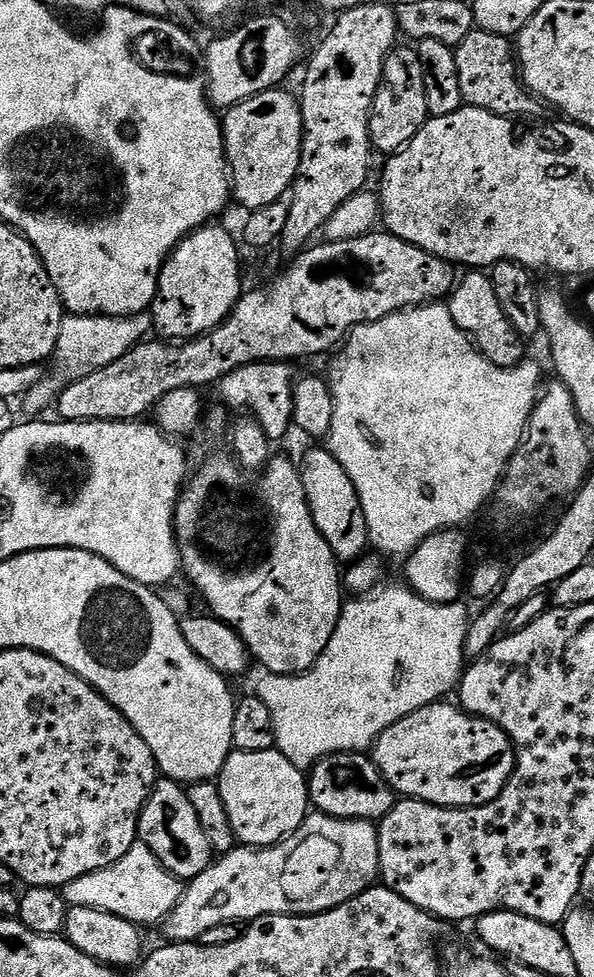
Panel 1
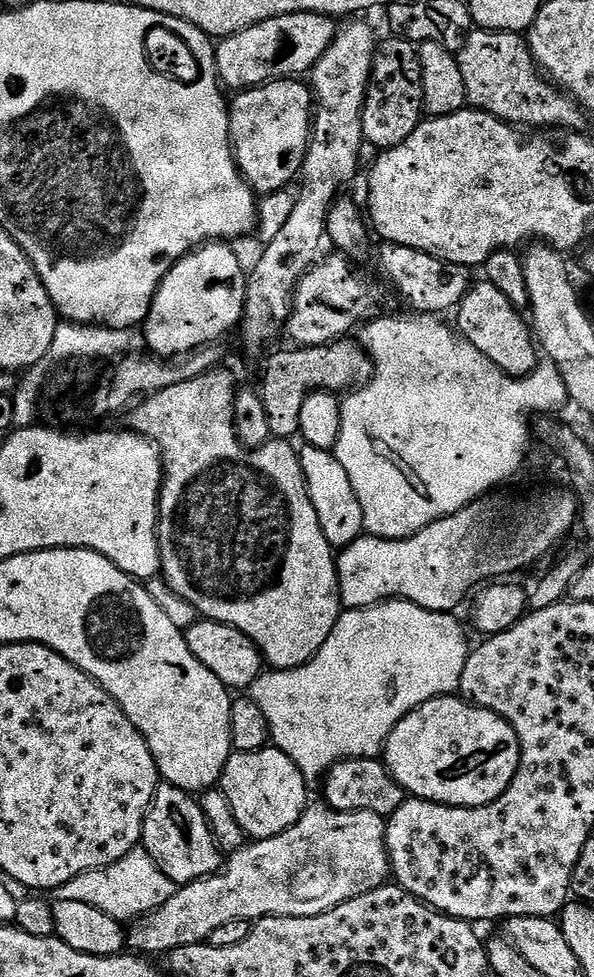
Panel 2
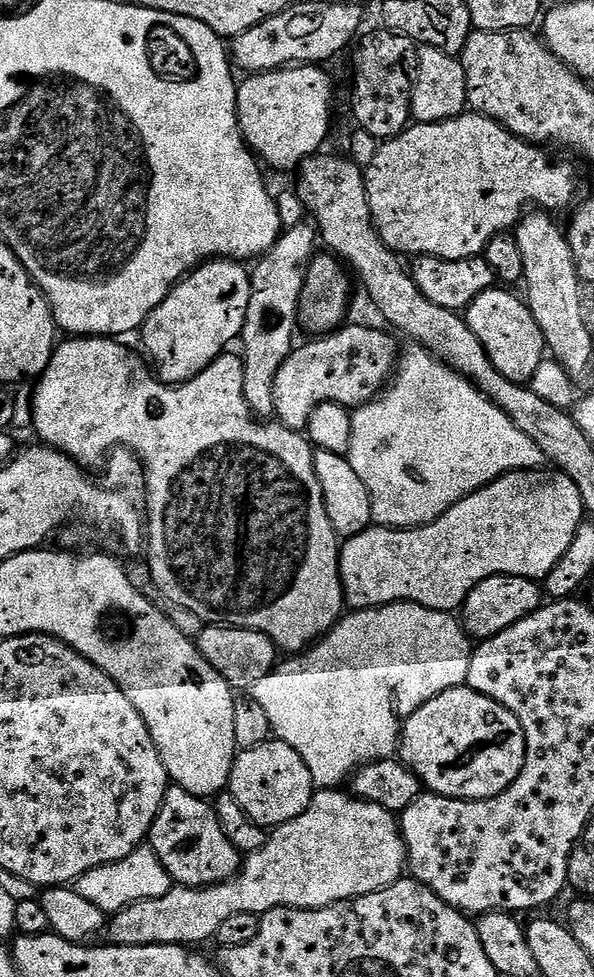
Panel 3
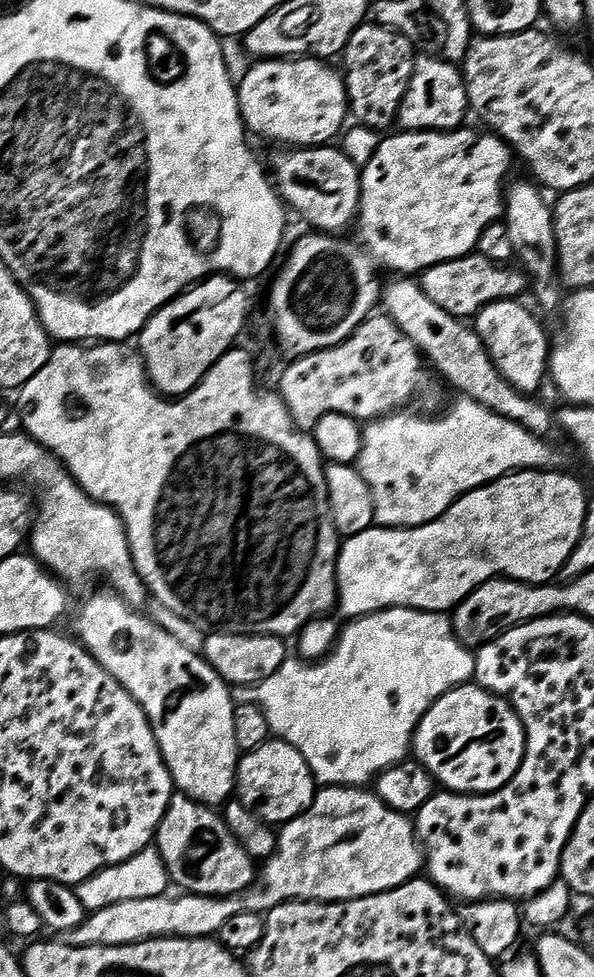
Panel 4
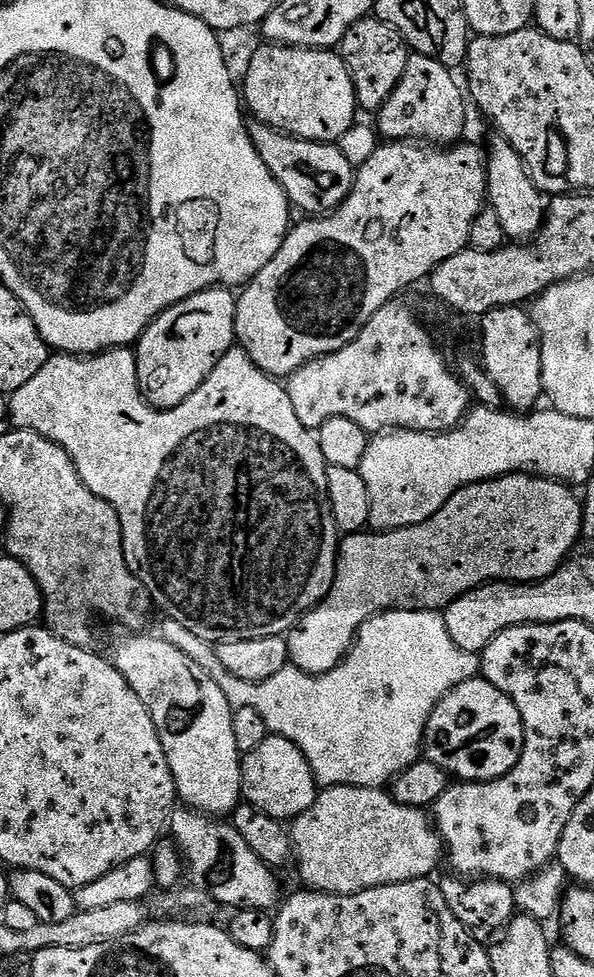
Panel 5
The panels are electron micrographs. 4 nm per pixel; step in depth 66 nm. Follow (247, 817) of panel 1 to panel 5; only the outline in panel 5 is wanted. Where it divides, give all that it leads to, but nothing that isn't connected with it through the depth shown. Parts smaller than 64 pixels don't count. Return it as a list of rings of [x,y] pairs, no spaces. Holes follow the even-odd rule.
[[[269,734],[258,750],[243,753],[240,766],[243,799],[262,814],[281,822],[291,822],[314,806],[318,795],[316,776],[306,762],[302,750],[281,736]]]

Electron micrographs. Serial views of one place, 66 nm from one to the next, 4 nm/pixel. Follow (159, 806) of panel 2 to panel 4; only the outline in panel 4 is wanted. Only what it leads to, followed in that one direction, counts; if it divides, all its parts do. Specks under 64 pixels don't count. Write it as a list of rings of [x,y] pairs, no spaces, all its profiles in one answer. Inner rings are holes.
[[[183,794],[173,795],[156,831],[154,847],[168,868],[177,889],[193,896],[239,896],[258,879],[258,864],[230,834],[223,815],[215,807],[198,804]]]

